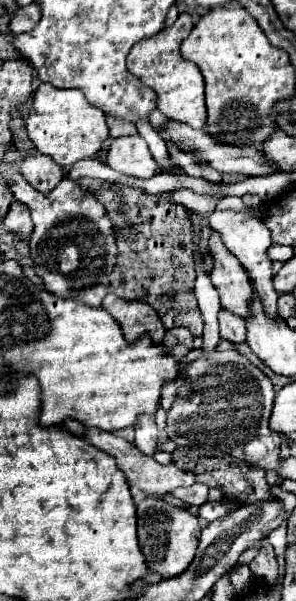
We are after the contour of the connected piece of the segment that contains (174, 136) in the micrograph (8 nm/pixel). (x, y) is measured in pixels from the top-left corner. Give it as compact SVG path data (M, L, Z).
M167 121L167 125L163 129L157 131L161 135L161 139L171 141L179 151L183 153L193 153L197 151L197 155L201 155L201 159L205 159L205 163L209 163L213 169L221 171L223 175L233 175L233 173L241 173L247 177L257 177L257 175L271 175L275 169L271 165L265 163L265 157L261 155L261 151L253 153L251 157L245 157L245 147L229 147L225 143L217 143L205 129L193 129L185 123L177 123L177 121Z

